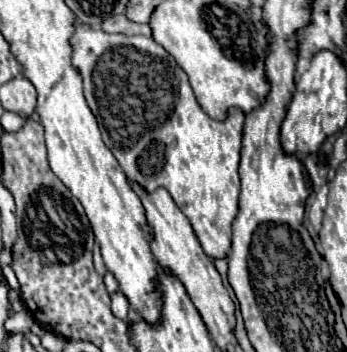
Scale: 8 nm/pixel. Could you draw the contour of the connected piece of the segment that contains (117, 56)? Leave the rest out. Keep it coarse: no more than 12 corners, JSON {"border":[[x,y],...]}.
{"border":[[75,24],[73,68],[127,178],[211,260],[239,210],[245,114],[197,104],[153,38]]}

